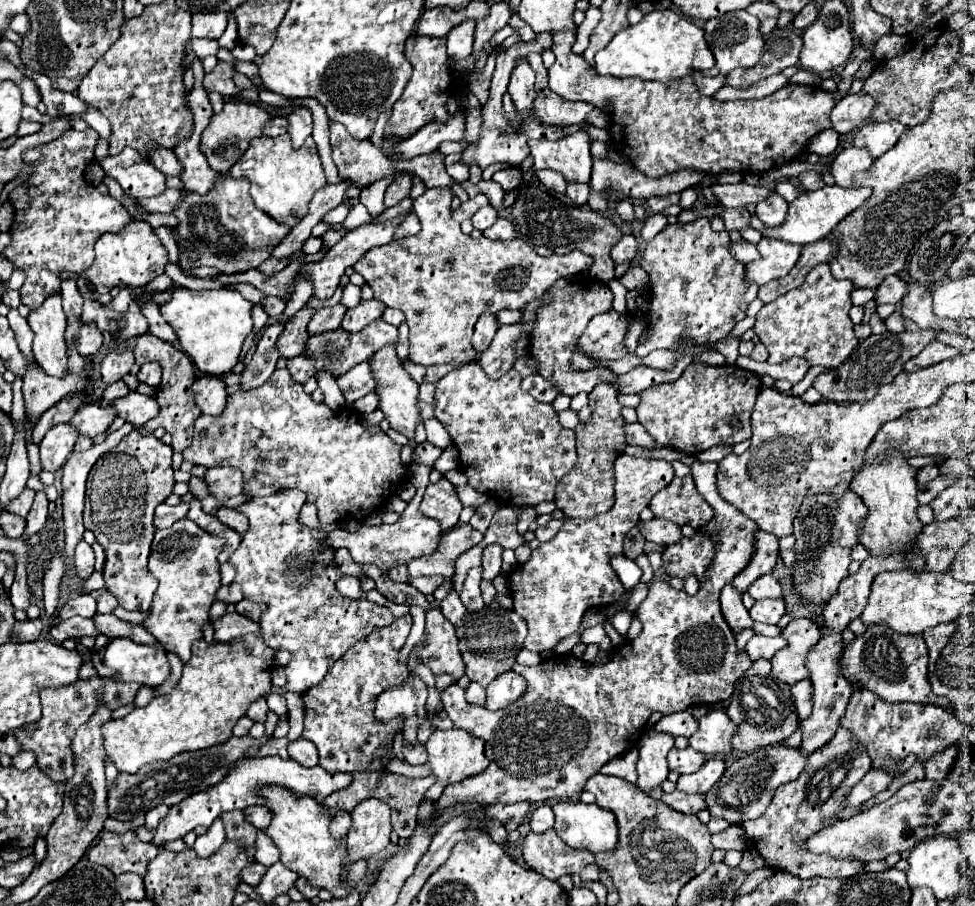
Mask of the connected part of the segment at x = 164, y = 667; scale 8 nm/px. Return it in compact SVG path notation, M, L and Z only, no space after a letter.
M114 638L108 642L102 664L114 672L110 676L112 680L136 682L150 688L160 686L170 674L164 650L156 650L124 638Z

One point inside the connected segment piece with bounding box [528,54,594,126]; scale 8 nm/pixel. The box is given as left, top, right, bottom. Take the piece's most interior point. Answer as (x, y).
(554, 110)

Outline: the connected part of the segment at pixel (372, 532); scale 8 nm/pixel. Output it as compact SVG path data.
M412 464L409 469L411 470L410 477L412 477L409 482L416 487L416 496L408 502L406 510L402 512L402 516L400 516L400 520L396 524L382 524L382 526L366 526L364 524L354 534L348 534L342 528L342 524L336 524L336 528L326 534L324 544L334 546L334 548L346 546L356 562L360 562L360 564L370 562L370 564L376 564L380 570L388 570L390 566L396 566L396 564L406 564L408 560L412 560L416 556L432 554L442 530L440 530L440 524L436 520L422 516L419 511L424 492L429 484L431 467Z

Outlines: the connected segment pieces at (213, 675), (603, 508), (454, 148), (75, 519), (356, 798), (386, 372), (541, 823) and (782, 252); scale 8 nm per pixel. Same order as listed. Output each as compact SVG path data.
M252 634L232 640L228 644L220 644L220 642L206 644L204 640L194 642L192 658L190 658L190 662L184 664L182 678L174 686L172 692L154 696L148 706L136 708L128 716L124 716L120 720L110 720L102 726L106 758L114 762L118 772L134 774L148 762L164 762L182 752L202 750L202 748L226 742L232 736L234 724L238 722L240 716L246 714L248 706L258 696L266 696L272 690L270 676L272 676L272 668L274 668L274 662L272 662L274 652L276 650L266 646L262 638L252 636Z
M602 382L590 392L590 422L594 424L576 426L578 464L556 486L554 504L564 512L566 518L594 518L598 514L610 512L610 506L614 506L614 462L628 446L624 434L626 420L620 414L622 404L618 402L620 394L622 392L618 390L616 382Z
M465 140L461 142L450 142L450 141L445 141L442 142L439 147L438 151L442 152L444 155L449 155L453 153L461 153L464 148L466 148L467 143Z
M124 424L122 428L110 432L106 436L104 442L92 446L86 452L72 452L70 458L66 460L66 464L62 466L62 506L64 506L64 558L68 564L74 564L74 548L76 544L82 540L84 534L84 526L82 526L82 512L84 512L84 492L86 492L86 478L88 472L92 470L92 466L96 464L96 460L104 454L110 452L126 434L130 434L130 430L134 430L132 424Z
M368 770L368 772L354 772L352 774L352 784L330 794L324 802L324 806L330 810L330 816L336 814L336 810L348 810L352 812L352 808L366 800L366 798L378 798L382 802L386 802L392 810L392 832L396 832L400 838L410 838L412 832L416 830L416 814L418 814L418 804L424 798L424 792L436 782L436 778L429 775L425 778L408 778L408 776L398 776L392 774L388 770Z
M384 346L382 350L378 350L372 358L370 358L370 364L372 364L372 372L374 372L374 378L378 382L378 396L380 396L380 410L384 412L386 420L390 422L390 426L394 430L398 430L400 434L404 434L408 440L414 440L416 436L416 426L418 422L422 420L420 416L420 406L418 406L418 384L406 374L406 370L400 366L400 358L396 356L396 350L394 346Z
M546 804L538 806L532 812L532 816L530 816L530 828L532 828L532 832L542 834L542 832L550 830L552 826L554 826L554 812L552 812L552 808L546 806Z
M762 238L758 242L758 250L762 260L750 262L746 268L746 278L758 282L758 286L774 280L774 278L782 278L786 276L798 262L800 254L802 254L802 246L798 244L786 244L782 240L774 240L774 238Z

